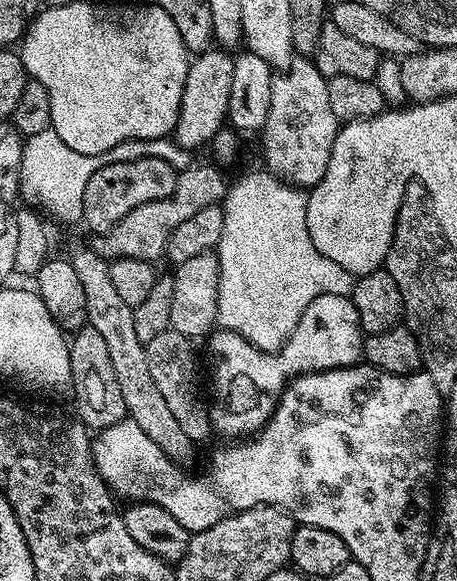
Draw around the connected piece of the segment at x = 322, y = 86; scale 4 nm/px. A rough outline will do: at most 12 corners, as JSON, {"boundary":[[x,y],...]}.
{"boundary":[[293,56],[270,87],[267,172],[326,175],[338,122],[328,78]]}

